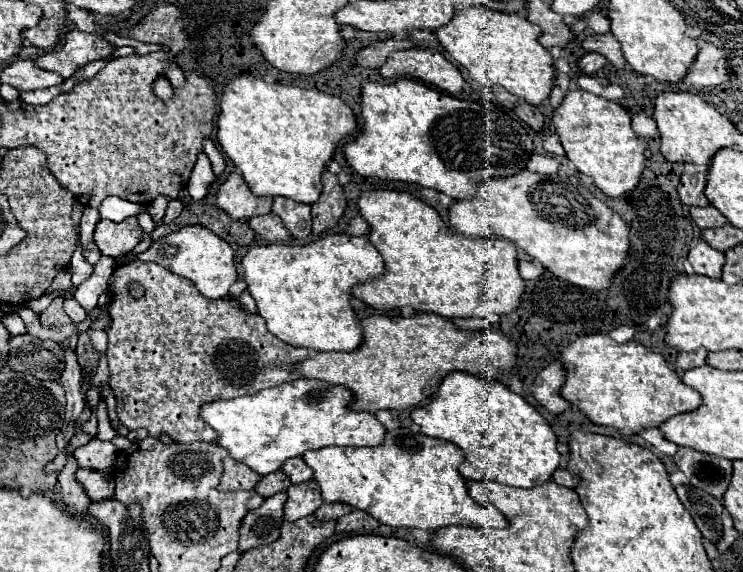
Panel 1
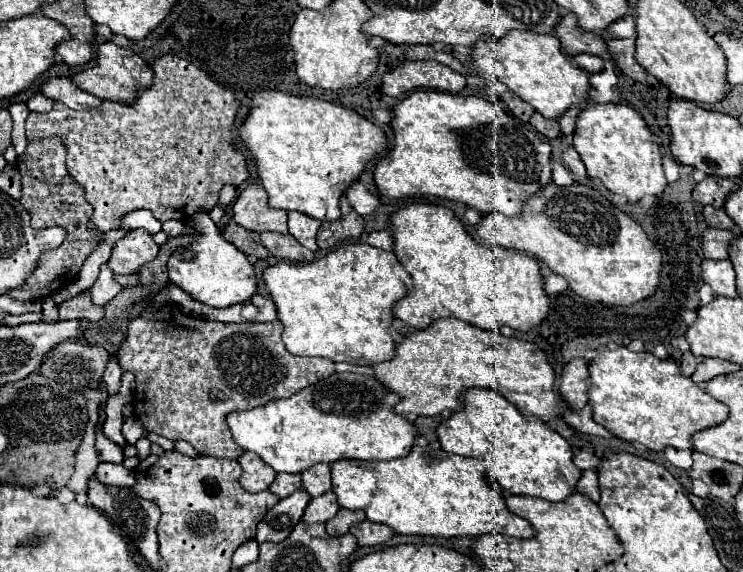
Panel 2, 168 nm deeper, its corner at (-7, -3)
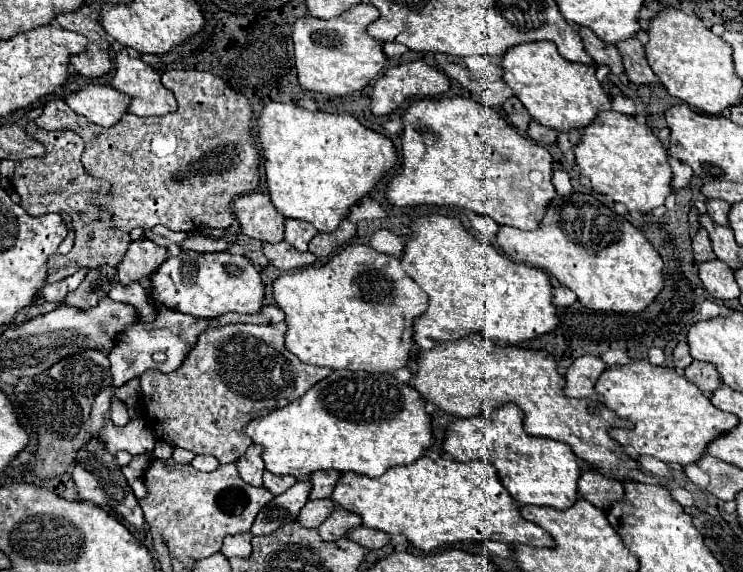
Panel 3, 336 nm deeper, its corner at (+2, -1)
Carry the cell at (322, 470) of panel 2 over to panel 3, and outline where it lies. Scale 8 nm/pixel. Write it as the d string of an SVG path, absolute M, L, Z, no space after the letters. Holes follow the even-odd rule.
M318 471L310 475L312 481L312 493L310 499L330 499L336 483L340 479L340 473L334 471Z

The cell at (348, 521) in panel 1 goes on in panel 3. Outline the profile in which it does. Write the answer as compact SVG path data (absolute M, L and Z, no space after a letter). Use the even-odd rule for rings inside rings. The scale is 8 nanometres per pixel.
M364 525L360 527L354 527L346 533L348 539L356 541L358 545L366 547L366 549L380 549L384 547L388 541L390 541L390 535L386 535L384 531L378 531L378 529L368 529Z

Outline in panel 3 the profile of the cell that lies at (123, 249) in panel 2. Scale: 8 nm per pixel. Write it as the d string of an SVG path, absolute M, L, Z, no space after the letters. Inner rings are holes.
M150 239L132 241L122 263L118 265L118 281L128 285L132 281L140 281L142 277L150 277L158 271L158 267L168 259L164 247L154 245Z

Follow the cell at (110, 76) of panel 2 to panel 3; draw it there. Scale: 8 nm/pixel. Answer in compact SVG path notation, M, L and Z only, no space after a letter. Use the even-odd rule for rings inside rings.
M128 49L116 53L116 73L112 87L130 95L130 113L134 115L166 115L178 105L174 95L160 83L160 73L146 65L142 59L132 57Z

